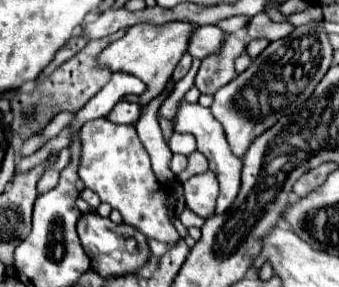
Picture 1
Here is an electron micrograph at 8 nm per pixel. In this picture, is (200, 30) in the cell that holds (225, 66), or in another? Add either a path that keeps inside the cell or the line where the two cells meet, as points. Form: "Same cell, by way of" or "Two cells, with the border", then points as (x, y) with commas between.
Two cells, with the border (201, 60), (205, 57), (208, 57), (209, 55), (216, 54), (217, 51), (220, 51), (221, 45), (224, 43), (224, 38), (226, 34)

